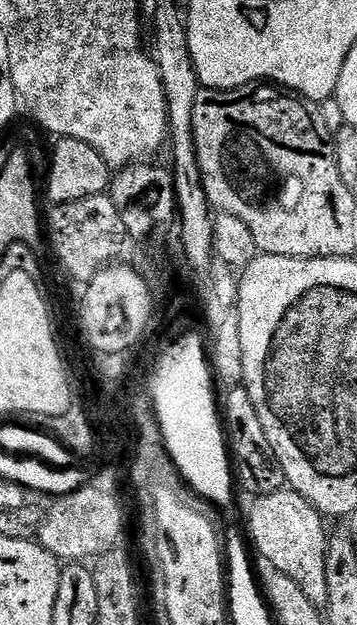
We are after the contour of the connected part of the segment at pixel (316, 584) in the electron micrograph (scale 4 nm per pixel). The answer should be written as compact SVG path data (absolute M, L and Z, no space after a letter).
M286 487L266 496L259 496L253 503L255 505L254 510L250 513L248 537L252 545L252 540L254 540L259 555L274 568L275 574L292 579L292 583L296 583L296 587L300 587L300 591L304 591L304 595L308 595L308 599L313 605L326 607L329 603L327 568L325 566L328 532L326 533L327 522L322 514L315 509L311 501Z

